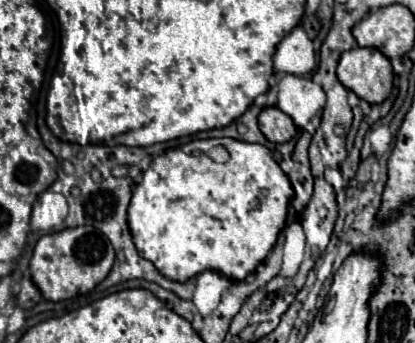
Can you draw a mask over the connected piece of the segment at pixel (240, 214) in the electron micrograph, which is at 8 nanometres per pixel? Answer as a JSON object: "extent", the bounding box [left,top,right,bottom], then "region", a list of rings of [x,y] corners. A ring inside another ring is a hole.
{"extent":[128,139,294,283],"region":[[[236,139],[190,141],[152,159],[150,167],[142,175],[142,181],[132,191],[128,227],[140,257],[154,263],[160,275],[172,281],[184,283],[204,271],[216,271],[228,279],[242,281],[266,259],[268,251],[274,247],[278,233],[286,225],[288,203],[292,197],[294,189],[288,175],[272,159],[268,147]],[[214,145],[228,149],[230,159],[226,163],[216,163],[206,155],[206,151],[210,151]]]}

